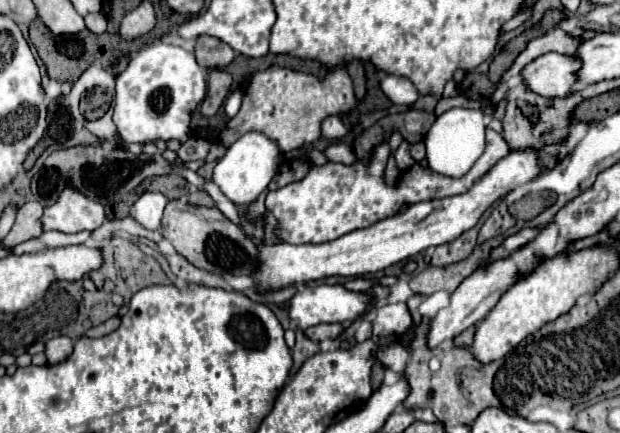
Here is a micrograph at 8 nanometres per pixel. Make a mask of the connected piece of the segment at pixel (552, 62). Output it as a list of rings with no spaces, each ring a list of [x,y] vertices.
[[[548,52],[522,70],[528,88],[546,98],[566,98],[574,94],[576,74],[580,70],[580,56]]]

